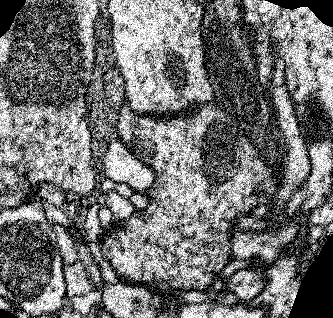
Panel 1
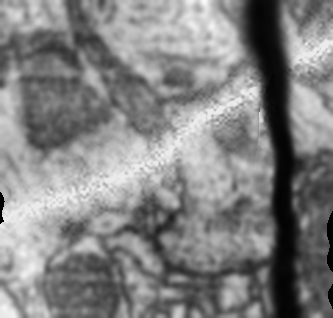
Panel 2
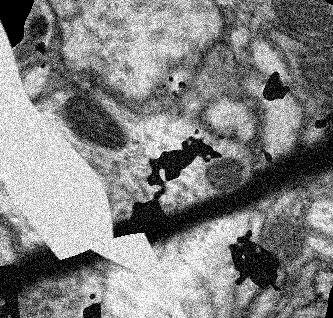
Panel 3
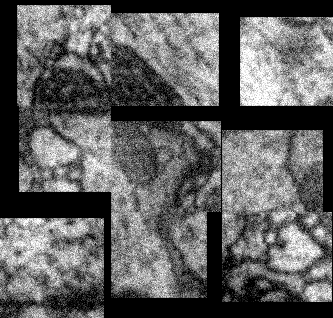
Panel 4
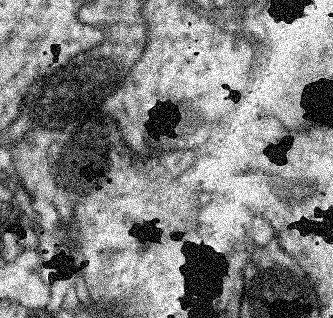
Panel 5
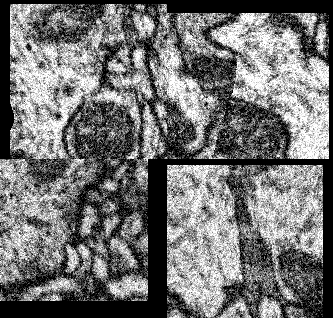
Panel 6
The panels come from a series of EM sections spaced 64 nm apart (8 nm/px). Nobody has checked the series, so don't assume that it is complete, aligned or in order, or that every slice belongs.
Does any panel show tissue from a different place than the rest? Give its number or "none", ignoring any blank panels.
3

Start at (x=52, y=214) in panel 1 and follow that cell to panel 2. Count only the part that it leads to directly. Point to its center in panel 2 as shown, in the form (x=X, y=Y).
(x=134, y=243)

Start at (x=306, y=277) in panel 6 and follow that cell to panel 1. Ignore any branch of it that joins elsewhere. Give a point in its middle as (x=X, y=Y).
(x=158, y=38)

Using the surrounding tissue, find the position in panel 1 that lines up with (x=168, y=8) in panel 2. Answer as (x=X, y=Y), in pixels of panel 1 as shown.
(x=172, y=29)

